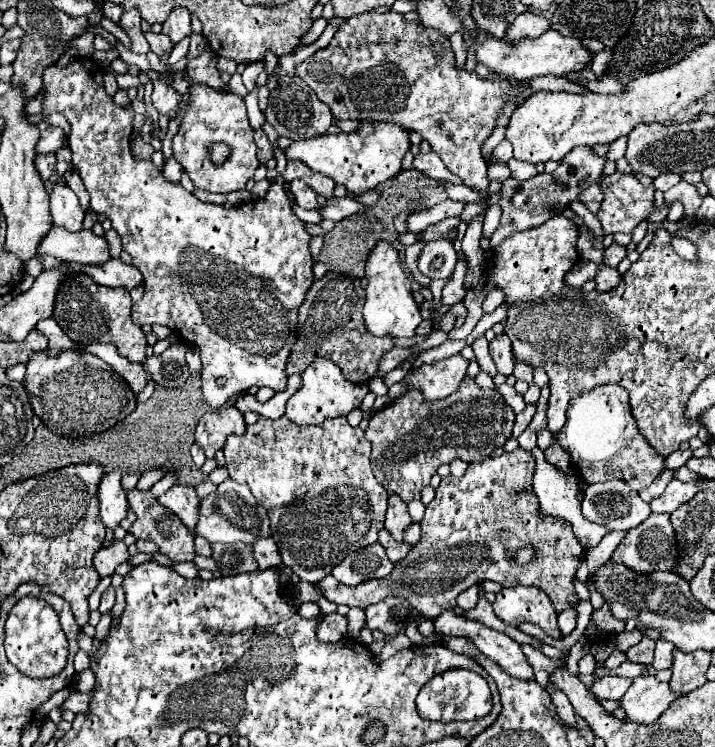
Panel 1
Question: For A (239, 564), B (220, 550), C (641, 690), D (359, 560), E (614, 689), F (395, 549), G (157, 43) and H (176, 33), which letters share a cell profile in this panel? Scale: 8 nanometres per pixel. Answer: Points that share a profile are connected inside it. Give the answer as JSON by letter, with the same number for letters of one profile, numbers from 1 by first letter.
{"A":1,"B":1,"C":2,"D":3,"E":4,"F":5,"G":6,"H":7}

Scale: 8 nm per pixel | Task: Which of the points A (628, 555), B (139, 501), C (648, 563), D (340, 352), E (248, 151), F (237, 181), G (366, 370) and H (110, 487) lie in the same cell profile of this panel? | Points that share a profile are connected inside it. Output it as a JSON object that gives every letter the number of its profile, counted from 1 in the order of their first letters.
{"A":1,"B":2,"C":1,"D":3,"E":4,"F":4,"G":3,"H":5}

